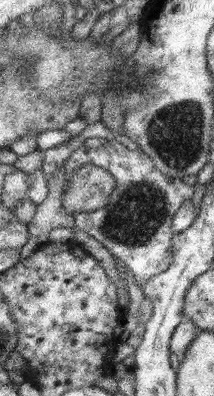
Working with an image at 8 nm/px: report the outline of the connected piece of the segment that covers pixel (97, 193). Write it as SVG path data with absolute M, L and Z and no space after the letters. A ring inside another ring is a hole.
M85 165L66 180L62 204L71 214L97 211L107 205L116 180L111 173L95 165Z

